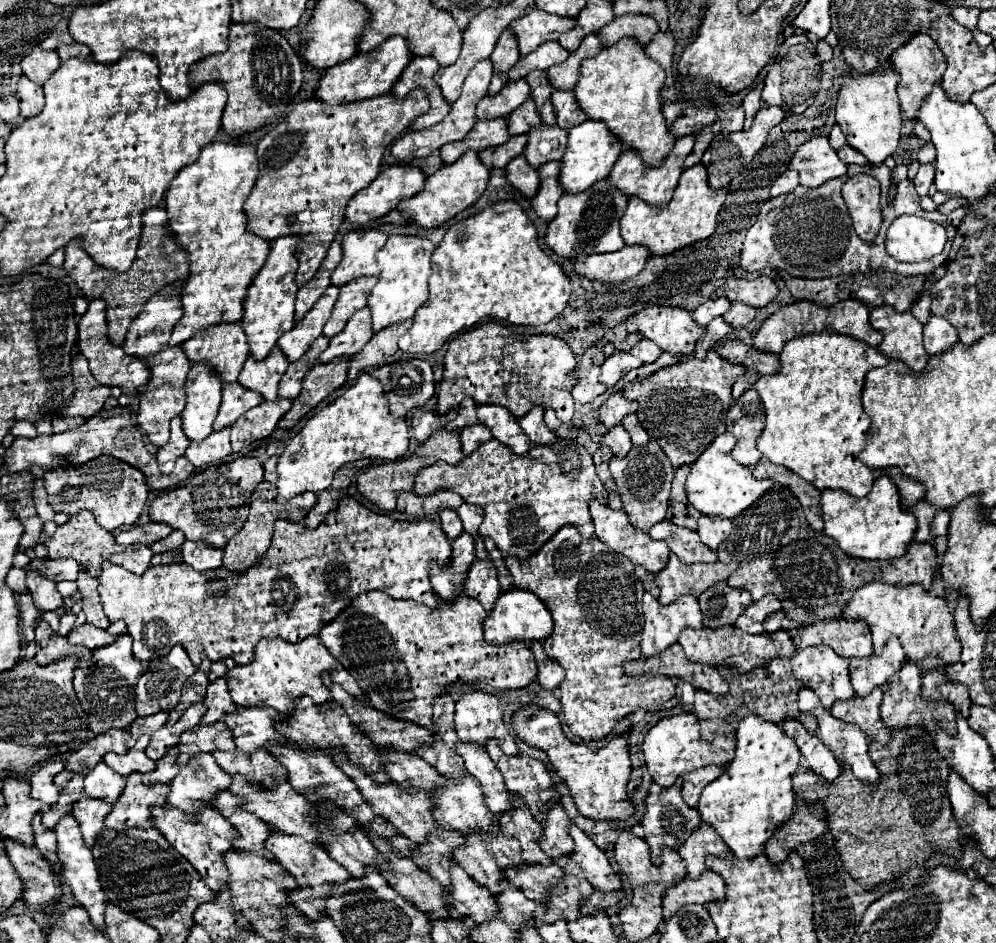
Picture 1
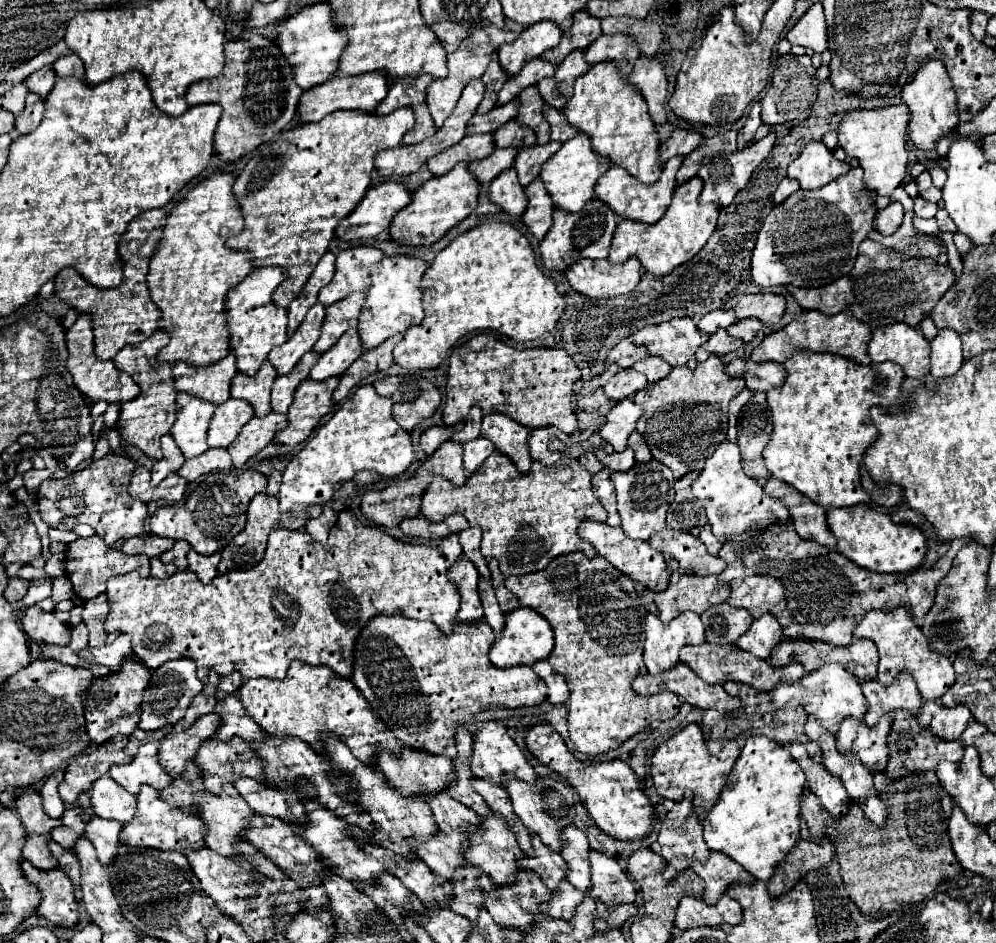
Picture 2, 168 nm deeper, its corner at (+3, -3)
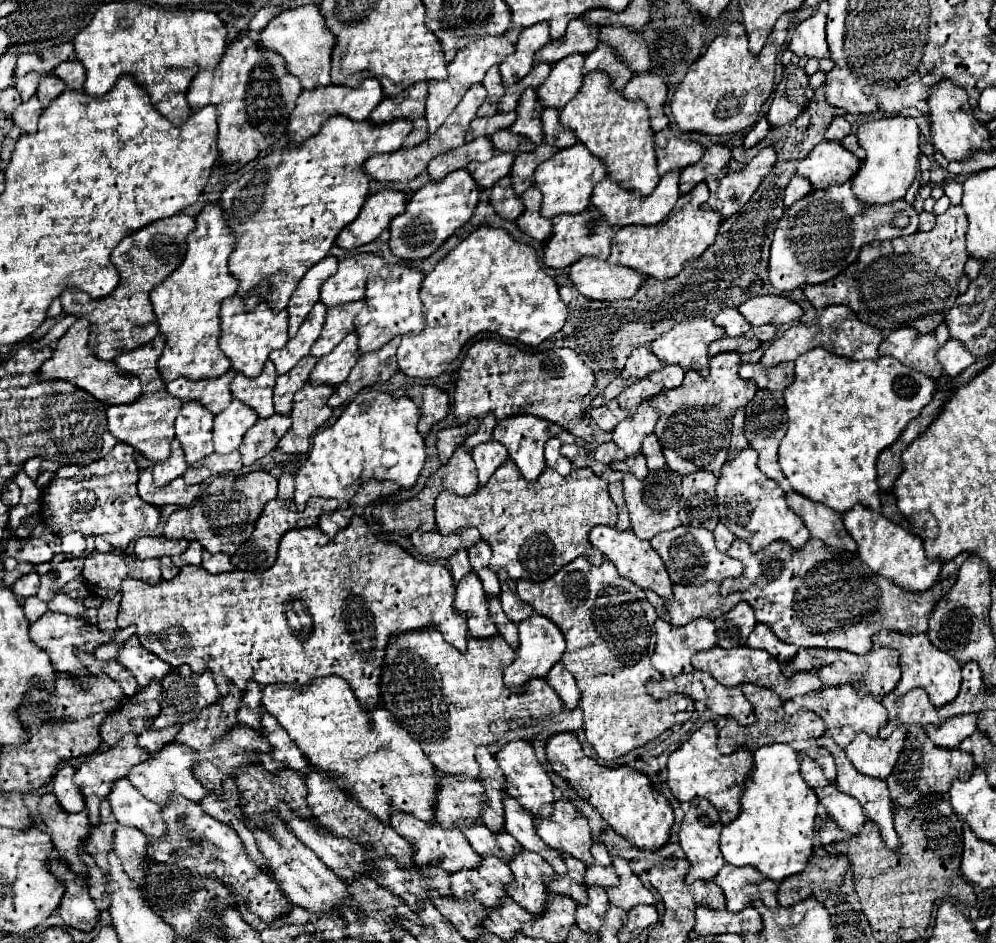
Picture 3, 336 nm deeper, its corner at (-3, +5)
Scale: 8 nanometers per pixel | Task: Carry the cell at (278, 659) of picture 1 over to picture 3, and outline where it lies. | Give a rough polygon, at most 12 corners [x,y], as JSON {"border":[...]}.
{"border":[[344,679],[262,689],[308,761],[374,819],[434,823],[436,767]]}

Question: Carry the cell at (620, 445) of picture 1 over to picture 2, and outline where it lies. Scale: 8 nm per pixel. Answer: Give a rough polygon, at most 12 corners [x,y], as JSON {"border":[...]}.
{"border":[[632,449],[596,451],[610,471],[628,471],[634,465]]}

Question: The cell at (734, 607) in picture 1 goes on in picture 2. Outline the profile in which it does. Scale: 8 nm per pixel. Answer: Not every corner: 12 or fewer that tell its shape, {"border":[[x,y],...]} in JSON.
{"border":[[718,603],[700,615],[706,641],[730,645],[748,631],[748,609]]}

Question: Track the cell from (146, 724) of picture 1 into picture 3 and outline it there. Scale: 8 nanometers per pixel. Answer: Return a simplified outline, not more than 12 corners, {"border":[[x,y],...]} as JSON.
{"border":[[176,725],[154,731],[148,729],[138,737],[138,745],[150,753],[160,751],[176,739]]}

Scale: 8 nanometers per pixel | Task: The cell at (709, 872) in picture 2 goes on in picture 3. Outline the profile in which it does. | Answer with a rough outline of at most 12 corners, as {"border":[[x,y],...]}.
{"border":[[726,863],[714,877],[728,911],[778,907],[778,883]]}

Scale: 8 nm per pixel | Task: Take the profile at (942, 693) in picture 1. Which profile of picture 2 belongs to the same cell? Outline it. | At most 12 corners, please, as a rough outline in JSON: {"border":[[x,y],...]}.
{"border":[[924,701],[922,727],[944,739],[958,739],[972,713],[966,705],[944,707]]}

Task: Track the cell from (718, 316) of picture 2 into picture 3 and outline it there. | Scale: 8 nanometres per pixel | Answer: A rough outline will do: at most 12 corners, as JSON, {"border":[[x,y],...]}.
{"border":[[738,309],[720,311],[714,323],[728,337],[740,337],[752,327]]}

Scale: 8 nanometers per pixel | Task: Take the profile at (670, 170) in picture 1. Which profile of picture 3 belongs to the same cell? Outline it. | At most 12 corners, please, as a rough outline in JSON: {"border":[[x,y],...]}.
{"border":[[678,171],[666,173],[650,197],[610,177],[592,191],[610,227],[658,225],[676,205]]}

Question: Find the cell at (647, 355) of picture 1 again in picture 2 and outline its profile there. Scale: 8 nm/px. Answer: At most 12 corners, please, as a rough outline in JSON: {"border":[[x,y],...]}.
{"border":[[646,355],[634,369],[652,383],[664,379],[672,367],[656,355]]}

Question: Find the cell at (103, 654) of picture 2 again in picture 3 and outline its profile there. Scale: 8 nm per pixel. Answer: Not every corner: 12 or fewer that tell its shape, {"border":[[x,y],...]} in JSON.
{"border":[[124,641],[116,661],[134,673],[140,687],[172,671],[140,645]]}

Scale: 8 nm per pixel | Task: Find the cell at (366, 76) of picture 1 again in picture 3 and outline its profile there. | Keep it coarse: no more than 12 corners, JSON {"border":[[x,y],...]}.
{"border":[[378,79],[302,91],[290,143],[304,143],[334,115],[366,121],[382,101]]}

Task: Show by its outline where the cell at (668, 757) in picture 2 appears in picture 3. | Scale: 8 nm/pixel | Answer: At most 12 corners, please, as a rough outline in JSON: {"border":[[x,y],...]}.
{"border":[[704,723],[668,757],[680,803],[708,799],[722,823],[738,817],[754,757],[722,755]]}

